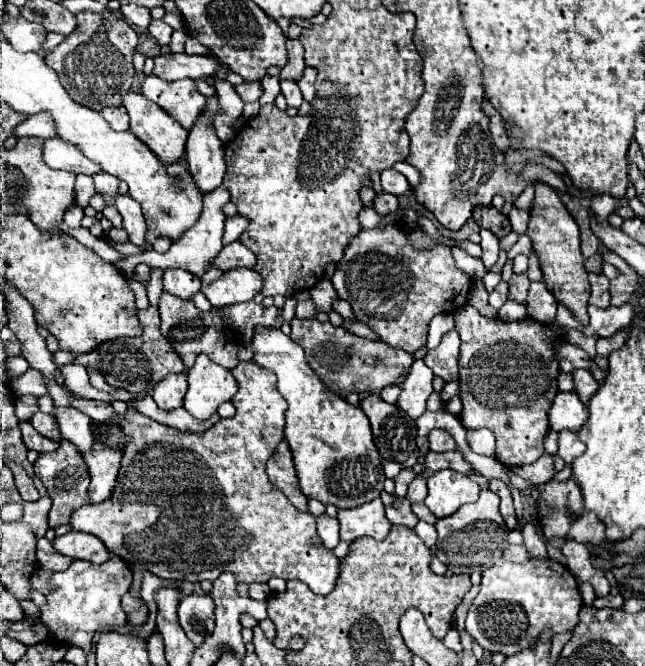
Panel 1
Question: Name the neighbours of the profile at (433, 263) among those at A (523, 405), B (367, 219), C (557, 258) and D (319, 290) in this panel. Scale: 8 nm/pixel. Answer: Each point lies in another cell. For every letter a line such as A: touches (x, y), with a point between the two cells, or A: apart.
A: touches (460, 307)
B: touches (371, 227)
C: apart
D: touches (334, 289)

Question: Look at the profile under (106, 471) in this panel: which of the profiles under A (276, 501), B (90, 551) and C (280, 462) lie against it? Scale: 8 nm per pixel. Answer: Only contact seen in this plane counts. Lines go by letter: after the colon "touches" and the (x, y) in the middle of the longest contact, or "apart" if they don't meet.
A: touches (113, 485)
B: apart
C: apart

